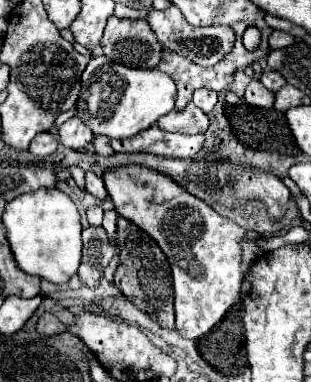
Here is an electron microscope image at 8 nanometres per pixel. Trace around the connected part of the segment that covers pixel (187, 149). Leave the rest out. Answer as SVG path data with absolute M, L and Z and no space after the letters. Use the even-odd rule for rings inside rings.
M157 126L137 134L135 138L111 142L111 148L115 152L149 152L165 158L191 158L201 150L201 146L203 134L185 136L175 132L163 132Z

